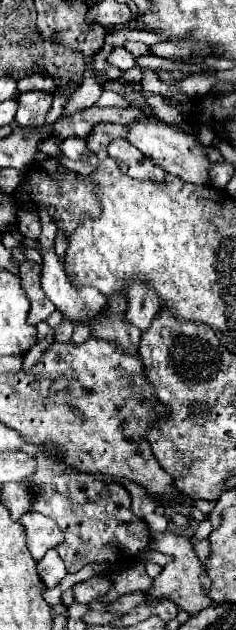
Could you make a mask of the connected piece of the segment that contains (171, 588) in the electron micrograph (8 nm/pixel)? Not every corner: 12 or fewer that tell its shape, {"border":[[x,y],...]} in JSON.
{"border":[[153,532],[149,546],[173,558],[149,596],[165,596],[187,614],[215,606],[211,580],[191,540]]}

